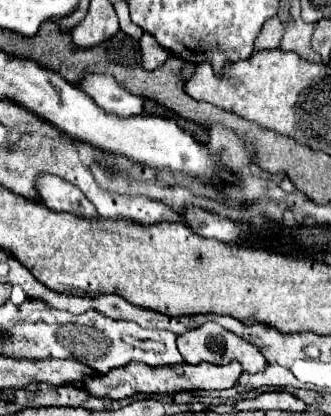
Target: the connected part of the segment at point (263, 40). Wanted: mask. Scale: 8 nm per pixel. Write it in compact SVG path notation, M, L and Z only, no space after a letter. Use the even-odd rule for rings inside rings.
M271 16L263 24L263 28L259 30L259 34L255 38L255 50L253 50L253 54L257 54L263 48L279 48L281 36L283 36L283 24L279 22L277 16Z

